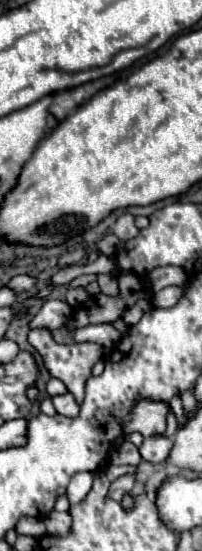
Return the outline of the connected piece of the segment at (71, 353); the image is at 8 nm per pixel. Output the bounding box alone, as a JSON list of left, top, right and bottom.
[28,329,104,405]

